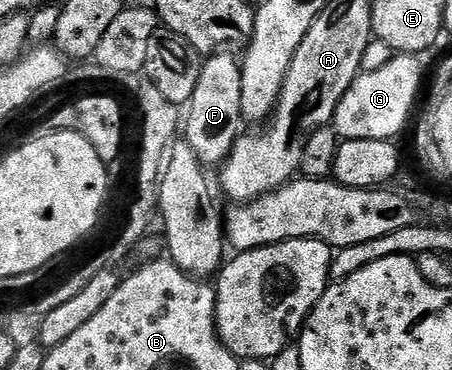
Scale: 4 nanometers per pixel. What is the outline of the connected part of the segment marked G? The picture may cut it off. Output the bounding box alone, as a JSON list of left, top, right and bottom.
[331,53,421,140]

